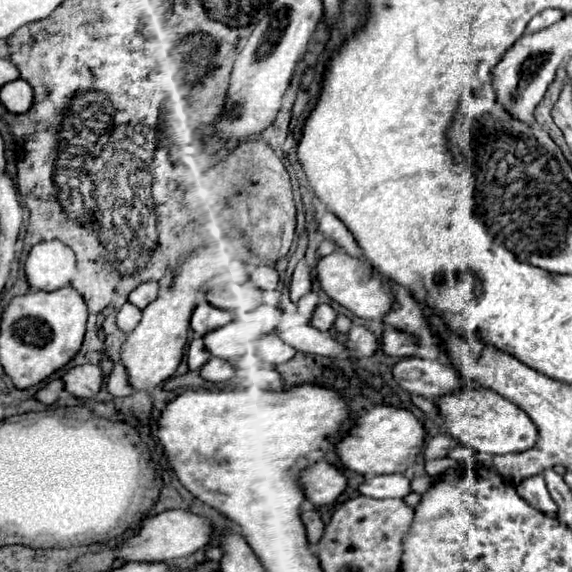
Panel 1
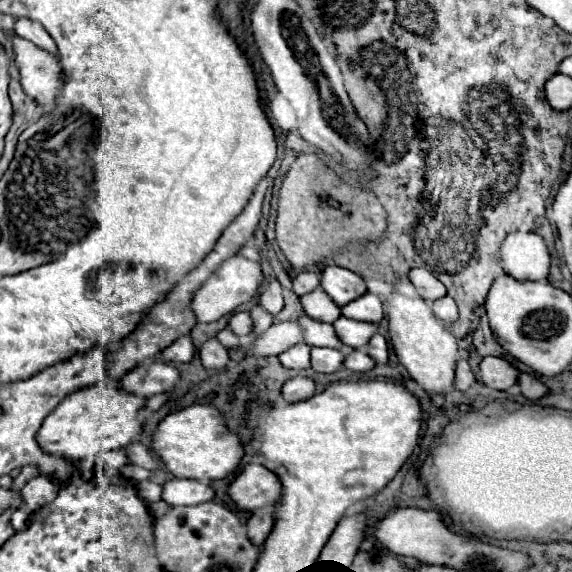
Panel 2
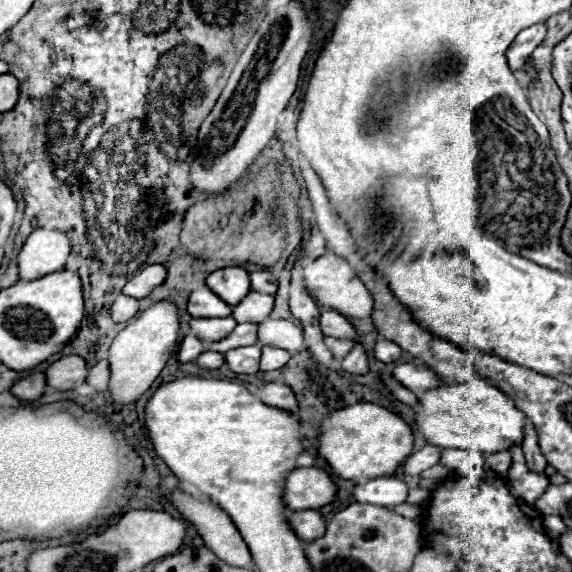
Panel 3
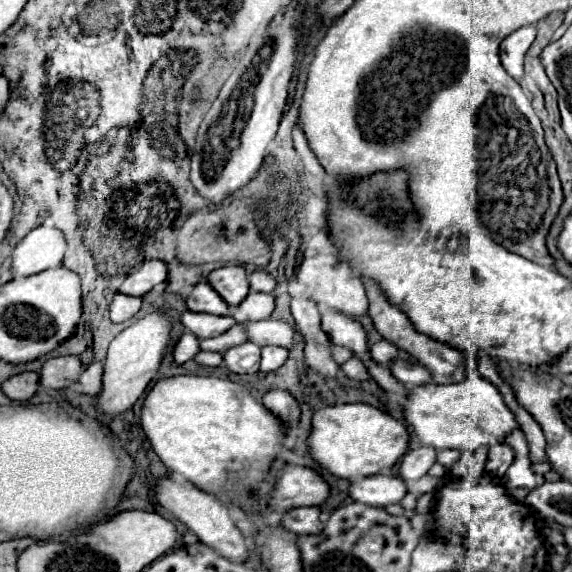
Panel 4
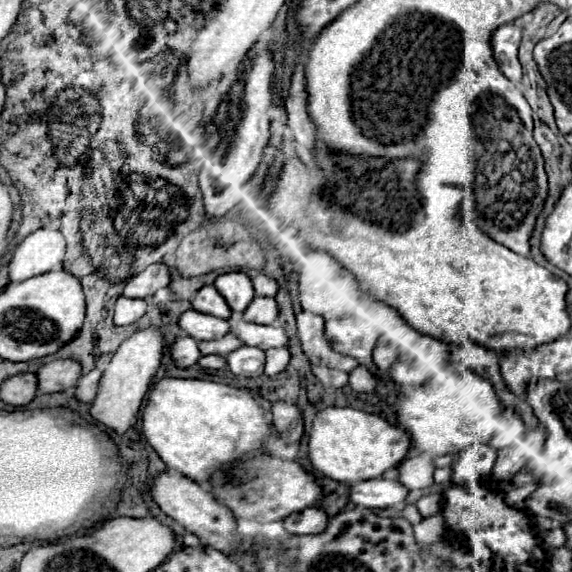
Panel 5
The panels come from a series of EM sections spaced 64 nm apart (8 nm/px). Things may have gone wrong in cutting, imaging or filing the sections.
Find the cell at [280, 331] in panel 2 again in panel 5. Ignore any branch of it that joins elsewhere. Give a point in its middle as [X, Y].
[266, 337]

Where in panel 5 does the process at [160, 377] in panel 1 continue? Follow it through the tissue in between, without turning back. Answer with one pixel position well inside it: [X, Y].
[124, 385]

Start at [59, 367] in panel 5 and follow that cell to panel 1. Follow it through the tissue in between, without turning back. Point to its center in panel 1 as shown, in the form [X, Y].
[84, 381]

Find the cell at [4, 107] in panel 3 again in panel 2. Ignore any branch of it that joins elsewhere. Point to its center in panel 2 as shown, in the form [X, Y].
[562, 93]

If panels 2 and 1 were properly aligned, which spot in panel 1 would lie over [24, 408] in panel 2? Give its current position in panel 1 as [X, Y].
[546, 402]

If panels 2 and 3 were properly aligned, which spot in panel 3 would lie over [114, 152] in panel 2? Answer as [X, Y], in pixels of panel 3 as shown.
[457, 152]

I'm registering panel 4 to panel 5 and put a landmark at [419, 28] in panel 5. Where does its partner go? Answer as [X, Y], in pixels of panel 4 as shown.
[424, 33]

